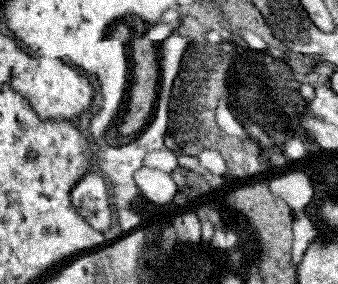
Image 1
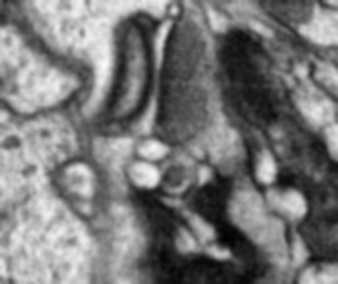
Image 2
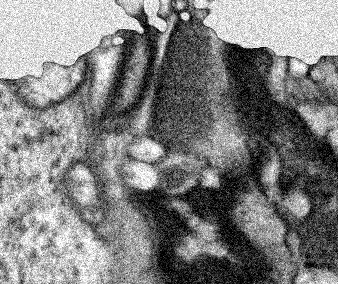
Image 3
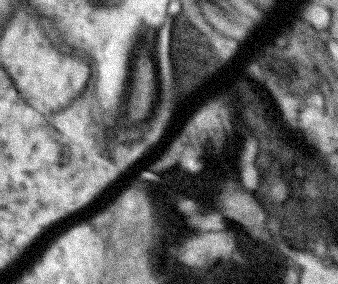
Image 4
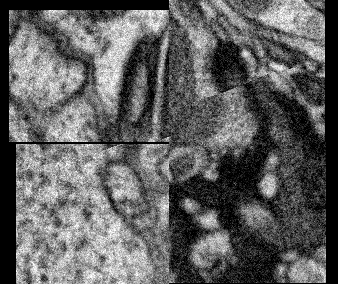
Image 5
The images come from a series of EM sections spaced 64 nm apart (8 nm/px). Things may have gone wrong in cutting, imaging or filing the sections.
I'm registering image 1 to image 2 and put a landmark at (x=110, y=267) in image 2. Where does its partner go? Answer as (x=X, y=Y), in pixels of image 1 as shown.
(x=121, y=266)

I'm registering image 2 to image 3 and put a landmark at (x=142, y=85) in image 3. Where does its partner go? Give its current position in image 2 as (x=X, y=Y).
(x=148, y=89)

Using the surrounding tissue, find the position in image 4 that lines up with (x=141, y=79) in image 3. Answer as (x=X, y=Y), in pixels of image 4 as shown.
(x=146, y=95)

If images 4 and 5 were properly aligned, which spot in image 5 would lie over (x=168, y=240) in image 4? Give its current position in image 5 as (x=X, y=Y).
(x=176, y=239)

